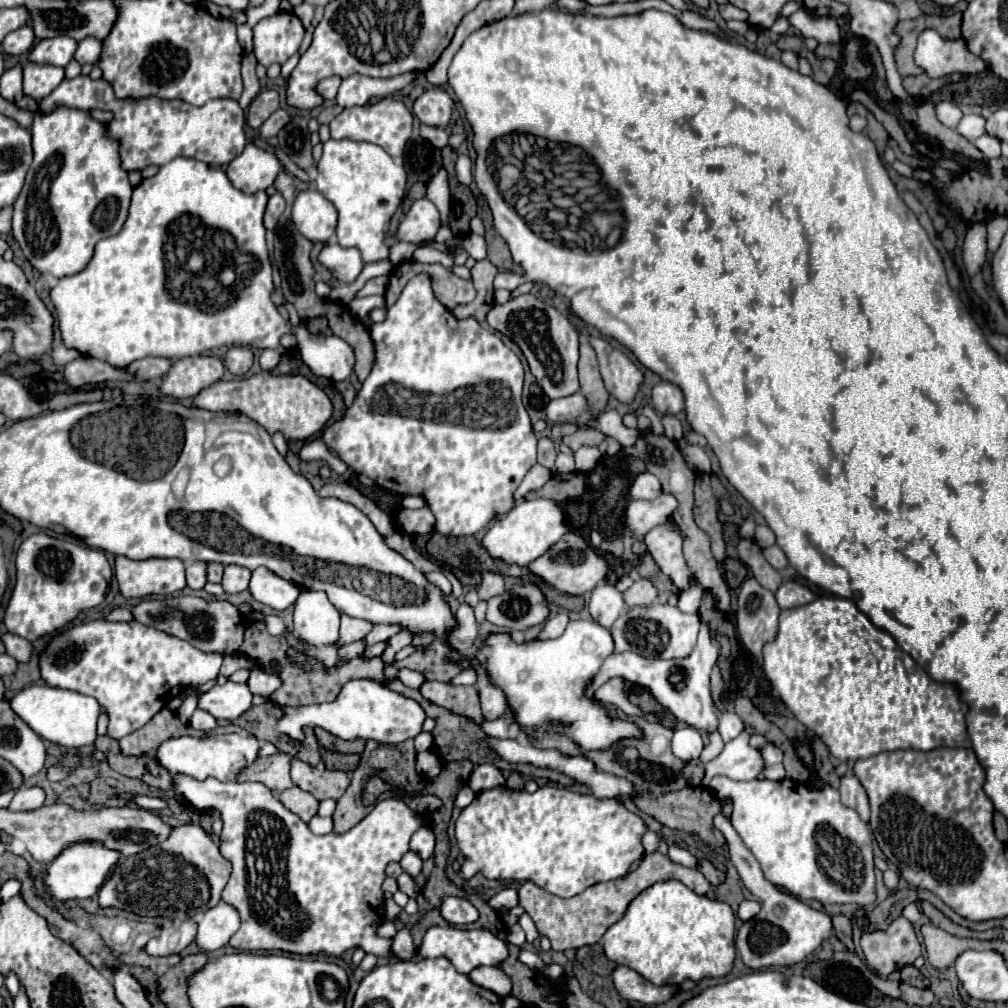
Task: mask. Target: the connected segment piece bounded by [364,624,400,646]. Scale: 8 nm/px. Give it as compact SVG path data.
M388 624L388 626L374 626L374 628L364 636L364 644L370 646L370 644L384 642L384 640L388 640L390 636L394 636L396 632L400 632L400 626L394 626L394 624Z

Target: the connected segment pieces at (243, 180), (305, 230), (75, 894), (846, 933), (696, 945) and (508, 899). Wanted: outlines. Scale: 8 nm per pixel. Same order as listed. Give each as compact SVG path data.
M248 144L244 152L228 164L226 174L234 188L244 194L254 194L272 186L280 168L282 166L274 154L254 144Z
M318 190L298 192L292 206L292 222L312 242L328 242L336 230L336 208Z
M92 842L74 844L72 848L66 848L54 862L48 864L46 880L44 880L48 886L48 894L62 902L72 898L90 898L100 890L110 870L116 866L118 858L120 858L120 852L108 850L102 844L92 844Z
M834 916L834 930L836 930L836 938L840 942L844 942L844 946L854 952L854 944L852 944L852 924L846 916Z
M666 880L648 886L630 902L624 916L606 930L602 946L612 962L640 972L658 986L724 976L734 962L734 920L728 904L698 896L680 880Z
M506 888L498 894L494 894L490 900L488 900L488 906L494 908L494 910L502 910L502 908L514 908L518 906L518 892L514 888Z

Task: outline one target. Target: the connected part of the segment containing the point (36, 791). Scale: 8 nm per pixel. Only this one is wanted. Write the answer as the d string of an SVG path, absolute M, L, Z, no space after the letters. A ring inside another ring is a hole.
M22 786L22 788L14 794L14 798L12 798L8 810L12 810L12 812L36 810L36 808L44 806L44 798L46 798L46 796L44 796L44 790L42 790L42 788L38 788L38 786L34 786L34 788Z

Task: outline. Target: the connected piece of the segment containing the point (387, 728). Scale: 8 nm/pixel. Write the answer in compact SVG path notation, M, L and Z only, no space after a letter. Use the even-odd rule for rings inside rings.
M350 680L340 696L330 702L330 704L314 704L314 706L280 706L276 704L280 710L282 710L282 718L278 720L278 732L294 738L294 740L300 740L302 738L302 728L304 726L320 726L324 728L326 732L342 738L342 740L376 740L380 744L400 744L408 738L414 738L416 734L420 734L422 730L422 722L424 722L424 710L420 708L420 704L412 698L406 698L406 696L400 696L388 688L384 688L382 684L376 684L374 680Z

